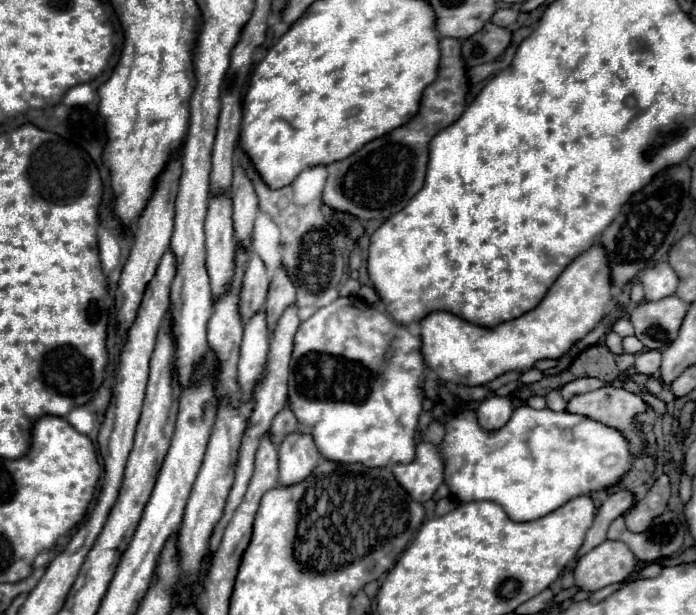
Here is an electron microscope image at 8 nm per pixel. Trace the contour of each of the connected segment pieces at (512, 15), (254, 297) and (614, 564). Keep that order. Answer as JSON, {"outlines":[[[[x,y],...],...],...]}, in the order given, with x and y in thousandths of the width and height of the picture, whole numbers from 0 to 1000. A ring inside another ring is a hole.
{"outlines":[[[[724,13],[724,16],[716,16],[710,23],[710,36],[716,42],[733,42],[736,36],[741,36],[741,29],[744,29],[744,20],[736,16],[736,13]]],[[[362,413],[353,433],[353,446],[348,455],[348,478],[345,478],[345,511],[351,520],[356,520],[362,507],[379,501],[385,465],[388,465],[388,452],[382,429],[374,423],[374,416]]],[[[871,878],[830,911],[825,953],[833,959],[862,959],[874,950],[894,950],[914,924],[914,907],[897,881]]]]}

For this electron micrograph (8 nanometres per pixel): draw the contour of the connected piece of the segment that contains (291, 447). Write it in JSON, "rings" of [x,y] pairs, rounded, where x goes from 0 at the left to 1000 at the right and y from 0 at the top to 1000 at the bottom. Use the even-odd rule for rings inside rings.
{"rings":[[[431,699],[414,706],[399,725],[402,745],[402,787],[425,787],[425,780],[437,780],[454,758],[460,735],[448,715],[448,706],[437,706]]]}

